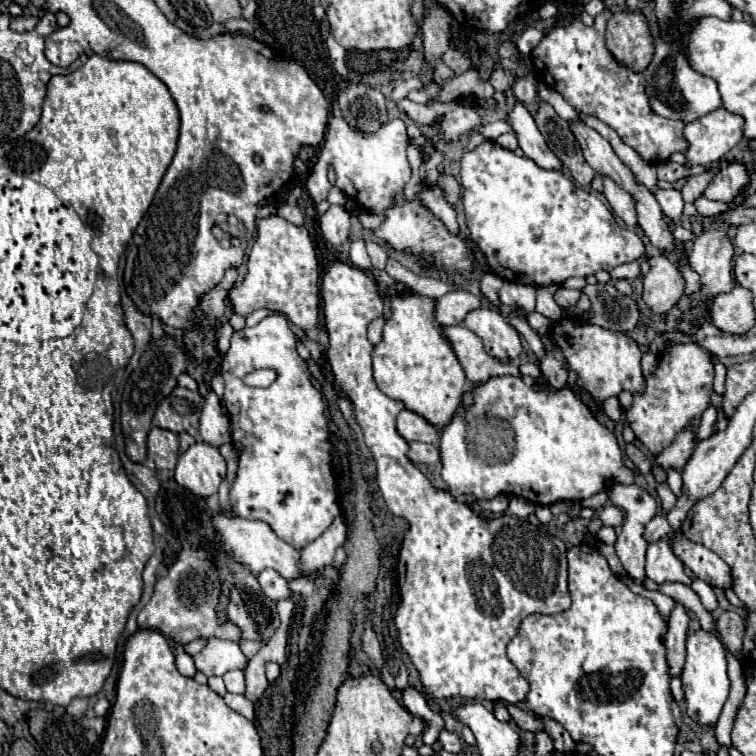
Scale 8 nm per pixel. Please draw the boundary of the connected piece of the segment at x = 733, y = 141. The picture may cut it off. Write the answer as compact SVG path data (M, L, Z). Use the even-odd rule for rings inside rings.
M713 111L699 119L699 123L689 123L683 131L683 141L687 143L687 167L711 165L725 157L743 139L743 119L731 115L729 111Z

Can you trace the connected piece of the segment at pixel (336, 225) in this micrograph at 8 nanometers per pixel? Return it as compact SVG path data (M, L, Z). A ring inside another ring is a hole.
M331 205L329 211L319 217L319 227L321 227L321 233L323 233L325 241L339 247L339 245L347 243L347 239L349 239L351 217L343 207Z

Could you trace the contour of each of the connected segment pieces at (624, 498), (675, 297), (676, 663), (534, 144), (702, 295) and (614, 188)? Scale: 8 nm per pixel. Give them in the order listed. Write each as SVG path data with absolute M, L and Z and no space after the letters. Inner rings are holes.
M613 483L609 489L609 499L613 505L617 507L623 507L625 511L625 523L623 523L623 531L619 533L617 537L617 543L615 543L615 549L617 549L617 555L625 567L625 571L629 573L629 577L637 579L637 581L645 581L645 551L647 551L647 541L643 539L643 529L645 529L645 523L649 523L655 513L657 513L657 501L647 493L647 491L641 491L639 487L635 485L621 485L621 483Z
M665 255L649 259L649 273L643 275L643 301L657 313L667 315L683 297L683 275Z
M677 603L671 619L669 619L669 629L665 635L665 647L667 647L667 665L669 665L669 677L679 677L683 669L683 659L685 659L685 637L687 637L687 609Z
M519 101L515 103L513 111L507 113L507 123L515 131L519 147L529 159L533 159L539 167L545 167L545 169L561 169L561 161L549 151L531 113Z
M717 223L717 225L713 225L709 231L703 231L703 233L695 239L695 243L693 243L693 251L689 253L689 265L691 265L691 269L693 269L695 273L699 273L699 283L701 283L701 289L691 295L691 307L693 307L693 309L699 309L699 311L711 309L715 297L717 297L719 293L729 293L729 291L733 289L733 285L735 285L735 281L731 283L733 245L731 245L731 241L725 237L727 229L729 229L727 225Z
M603 175L603 195L607 197L607 201L609 201L611 209L615 211L615 215L621 217L627 223L627 227L635 227L637 225L635 199L607 175Z

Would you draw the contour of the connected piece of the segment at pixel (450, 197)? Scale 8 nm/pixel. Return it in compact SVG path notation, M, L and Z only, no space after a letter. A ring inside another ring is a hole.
M441 173L441 175L439 175L439 179L437 179L437 185L441 187L441 191L443 191L445 199L447 199L451 205L455 205L455 203L457 203L457 197L459 197L459 191L461 191L461 187L459 187L457 179L455 179L453 175Z

